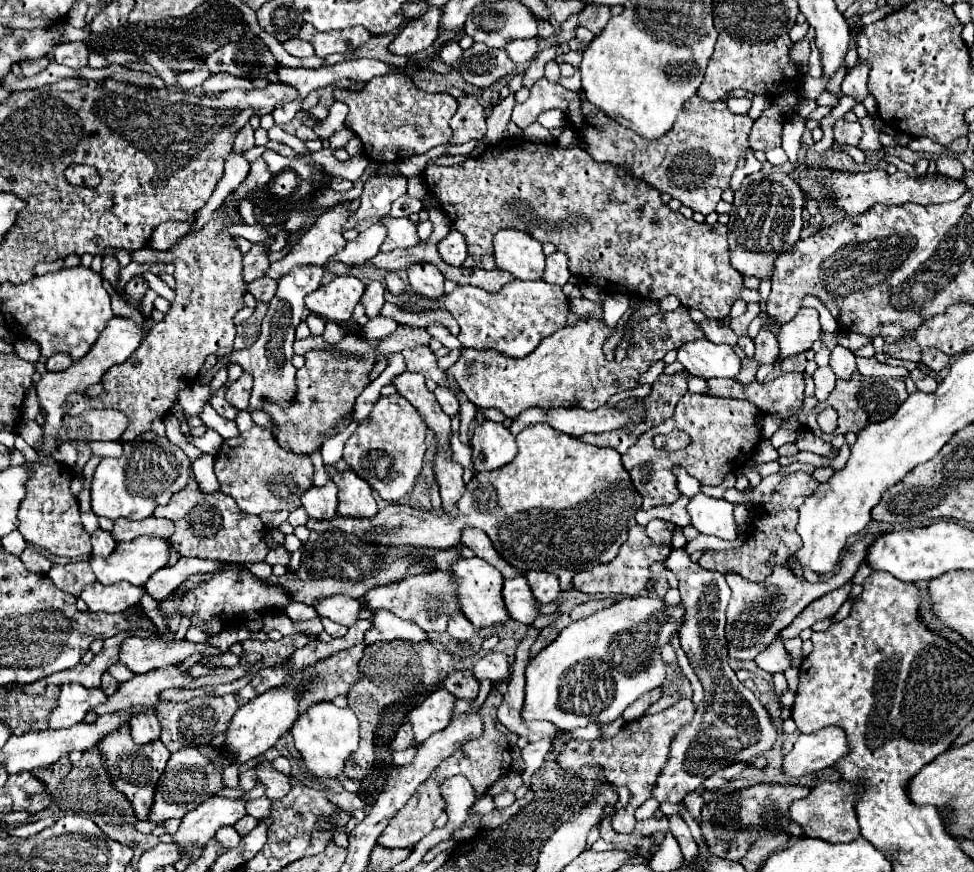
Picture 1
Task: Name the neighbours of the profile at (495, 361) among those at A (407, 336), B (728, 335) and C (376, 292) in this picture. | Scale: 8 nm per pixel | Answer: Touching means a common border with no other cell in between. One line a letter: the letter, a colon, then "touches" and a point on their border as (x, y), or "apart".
A: apart
B: touches (701, 330)
C: apart

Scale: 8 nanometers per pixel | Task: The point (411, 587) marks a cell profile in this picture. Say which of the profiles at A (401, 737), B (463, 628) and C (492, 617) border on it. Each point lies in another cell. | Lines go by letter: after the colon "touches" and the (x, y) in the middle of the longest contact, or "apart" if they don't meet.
A: apart
B: touches (449, 617)
C: touches (456, 589)

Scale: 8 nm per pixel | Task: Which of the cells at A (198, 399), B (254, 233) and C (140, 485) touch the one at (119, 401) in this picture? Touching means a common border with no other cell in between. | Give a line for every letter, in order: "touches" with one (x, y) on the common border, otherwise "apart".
A: touches (183, 388)
B: touches (229, 231)
C: touches (141, 433)

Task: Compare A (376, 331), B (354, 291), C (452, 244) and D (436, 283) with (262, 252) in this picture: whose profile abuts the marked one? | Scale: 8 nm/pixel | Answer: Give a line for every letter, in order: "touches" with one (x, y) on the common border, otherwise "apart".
A: apart
B: apart
C: apart
D: apart

